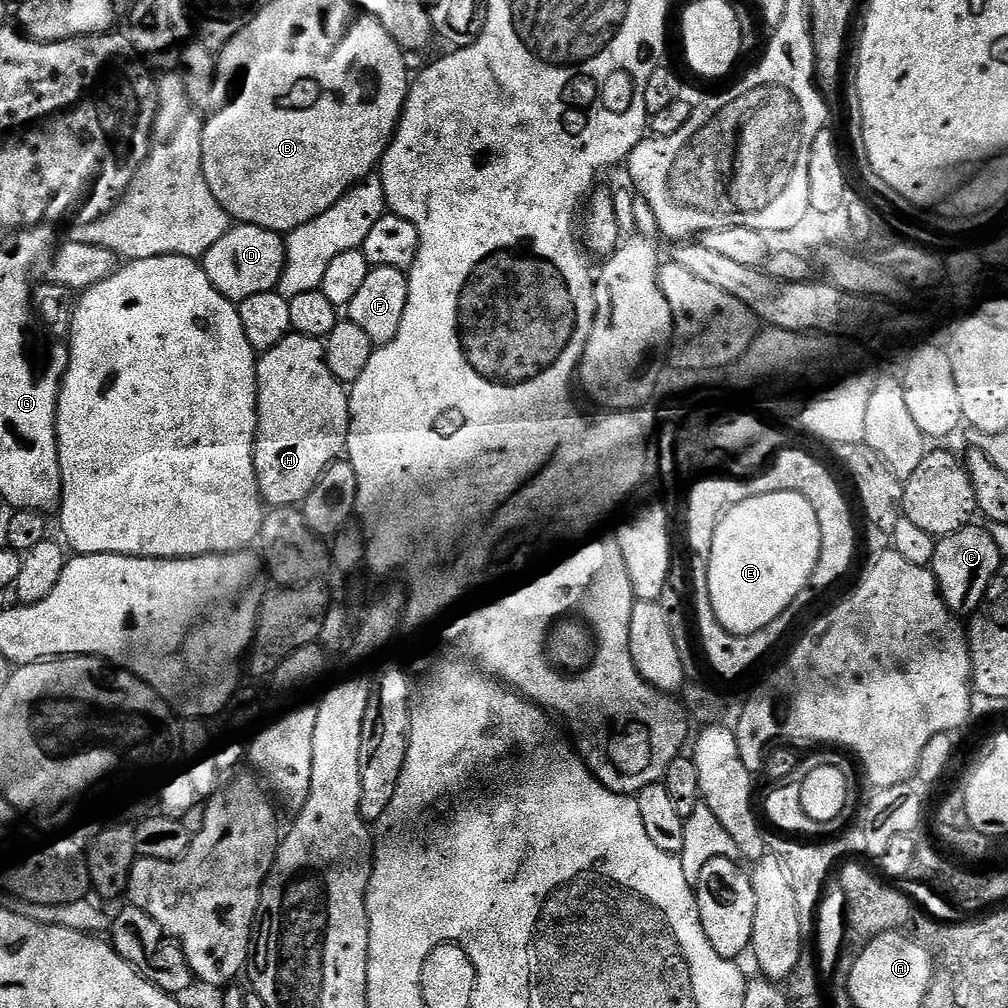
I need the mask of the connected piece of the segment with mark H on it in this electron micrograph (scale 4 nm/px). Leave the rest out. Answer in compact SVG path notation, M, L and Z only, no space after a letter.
M290 334L286 338L282 338L282 342L278 342L278 346L274 346L274 350L263 353L256 365L256 413L258 414L258 426L256 427L256 445L254 446L254 470L258 474L260 496L263 498L265 505L272 508L294 508L303 505L305 498L314 490L318 478L322 478L324 471L334 461L341 459L345 455L348 447L349 393L346 391L345 385L341 384L338 378L334 378L334 374L326 362L324 345L324 340L315 340L314 338Z

